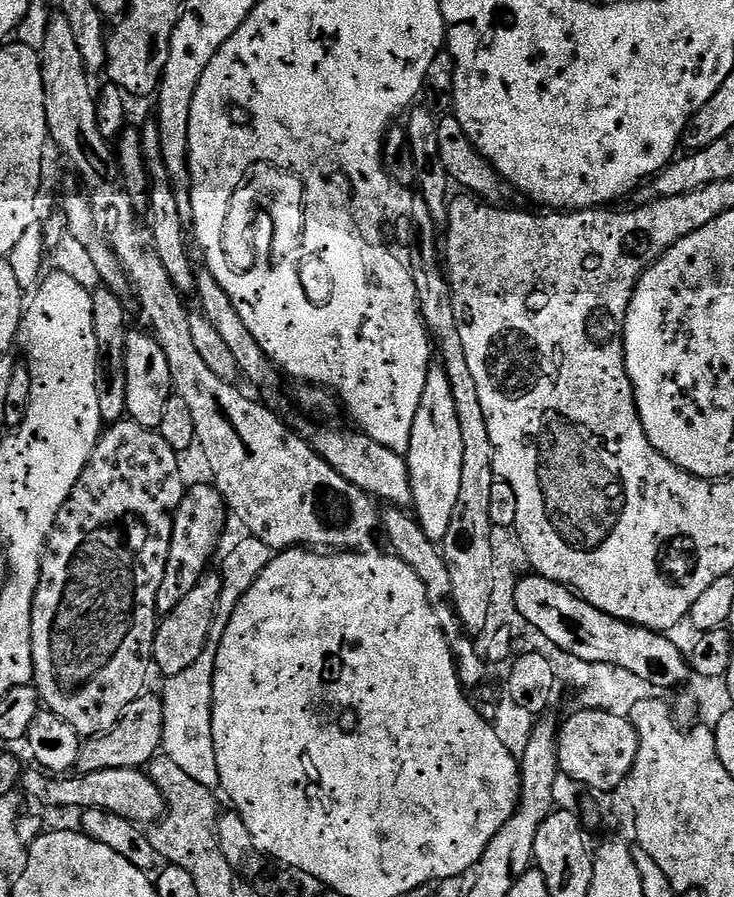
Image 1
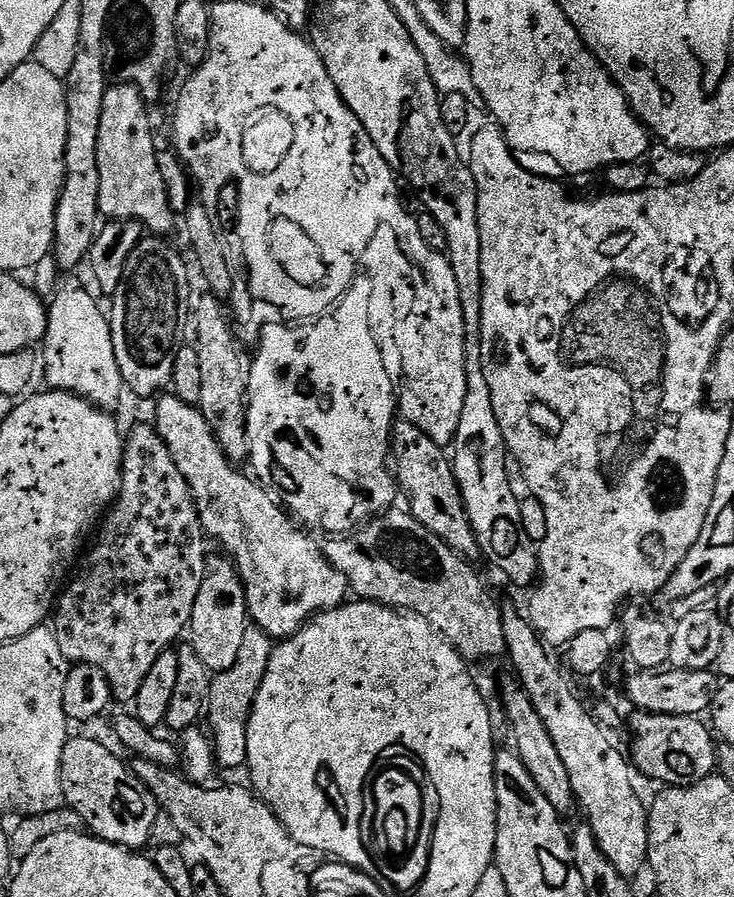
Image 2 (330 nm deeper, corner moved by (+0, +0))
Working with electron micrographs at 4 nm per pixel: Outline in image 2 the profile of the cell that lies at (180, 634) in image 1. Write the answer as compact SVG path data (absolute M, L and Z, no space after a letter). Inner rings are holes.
M220 556L207 561L204 581L200 584L198 598L194 598L190 625L191 648L212 674L230 670L241 647L243 632L250 623L244 581L231 559Z

